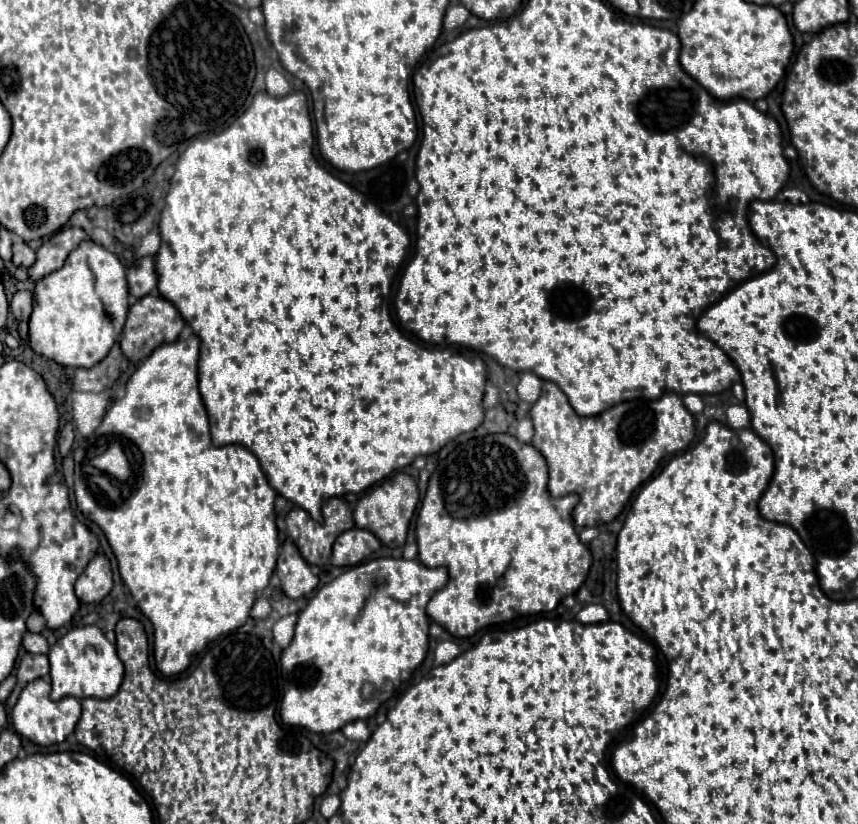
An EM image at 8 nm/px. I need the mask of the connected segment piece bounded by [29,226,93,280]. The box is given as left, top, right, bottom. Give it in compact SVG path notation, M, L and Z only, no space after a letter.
M73 226L61 228L47 244L43 244L37 250L37 264L29 268L29 278L41 280L49 272L55 272L57 268L61 268L69 252L75 250L85 240L93 240L93 238L83 228L73 228Z

